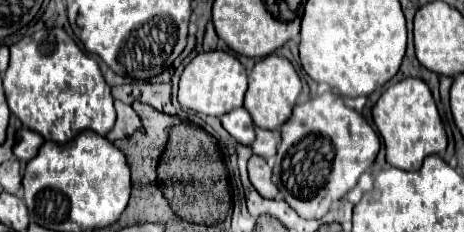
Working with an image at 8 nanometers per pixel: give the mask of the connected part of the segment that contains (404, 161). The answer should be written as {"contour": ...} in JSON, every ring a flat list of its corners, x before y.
{"contour":[[406,77,396,85,388,87,372,107,372,119,380,139,384,141,386,161,392,167,398,167,404,171,418,171,422,167,424,157,446,149,448,139,442,127,434,97,428,85,418,77]]}

